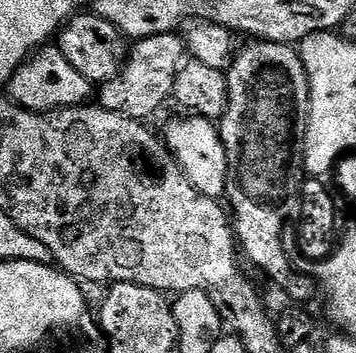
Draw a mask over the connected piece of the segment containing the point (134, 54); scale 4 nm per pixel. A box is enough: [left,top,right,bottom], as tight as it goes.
[96,33,184,119]

